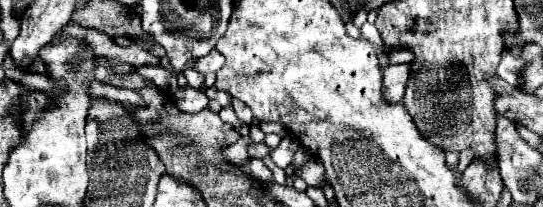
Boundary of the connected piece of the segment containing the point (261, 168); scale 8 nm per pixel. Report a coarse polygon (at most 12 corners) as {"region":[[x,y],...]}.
{"region":[[251,158],[245,170],[269,182],[271,170],[259,158]]}

